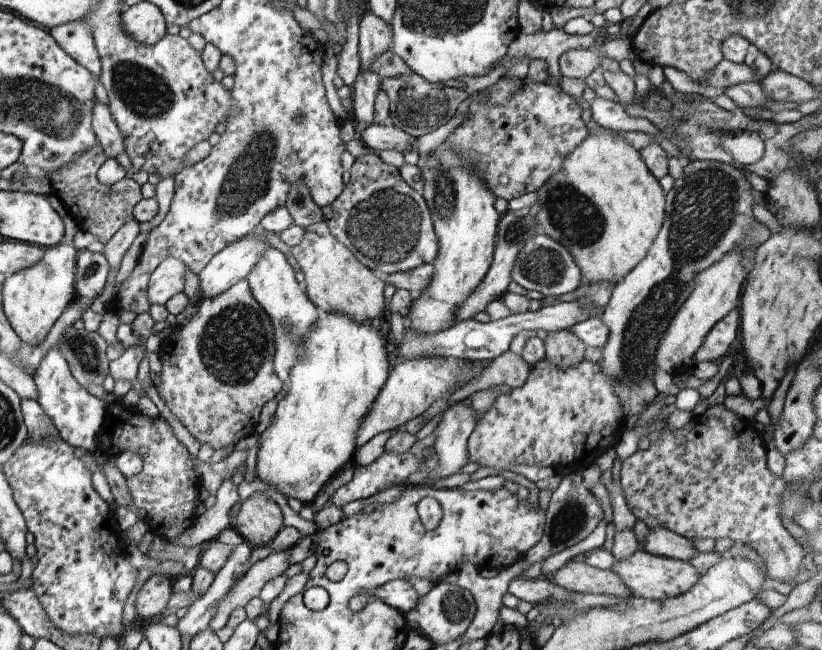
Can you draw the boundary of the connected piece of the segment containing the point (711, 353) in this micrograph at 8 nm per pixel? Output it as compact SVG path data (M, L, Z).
M739 309L729 310L723 319L720 319L704 339L699 351L695 354L694 364L700 361L721 361L738 338L740 326Z

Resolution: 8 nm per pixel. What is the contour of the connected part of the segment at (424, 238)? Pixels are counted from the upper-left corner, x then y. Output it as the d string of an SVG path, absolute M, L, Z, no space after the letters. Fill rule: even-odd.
M370 156L355 158L349 169L351 177L344 190L330 204L323 206L323 220L326 221L330 232L352 252L354 258L366 268L372 269L380 275L406 272L417 266L431 264L438 252L438 239L433 227L432 217L423 194L414 190L402 178L399 169L380 161L380 176L376 180L366 180L364 176L364 160Z

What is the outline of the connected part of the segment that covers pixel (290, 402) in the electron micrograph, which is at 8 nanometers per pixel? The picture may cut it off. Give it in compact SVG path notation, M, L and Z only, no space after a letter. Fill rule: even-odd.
M317 309L318 320L303 338L299 360L290 371L287 394L277 405L269 426L259 435L257 476L286 498L310 505L326 484L353 462L357 431L372 410L384 383L388 380L388 356L376 323L355 323L338 313Z

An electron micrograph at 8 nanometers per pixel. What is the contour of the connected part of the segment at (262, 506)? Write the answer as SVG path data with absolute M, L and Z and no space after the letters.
M254 493L240 507L232 527L254 548L269 544L280 534L284 517L273 499Z

